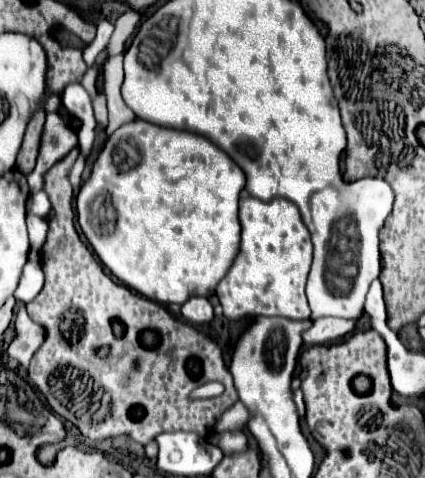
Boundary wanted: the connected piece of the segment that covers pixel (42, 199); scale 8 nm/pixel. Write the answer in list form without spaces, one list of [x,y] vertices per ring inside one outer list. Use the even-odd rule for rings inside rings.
[[[41,190],[32,194],[28,200],[27,211],[29,214],[45,218],[51,211],[51,203],[47,194]]]

